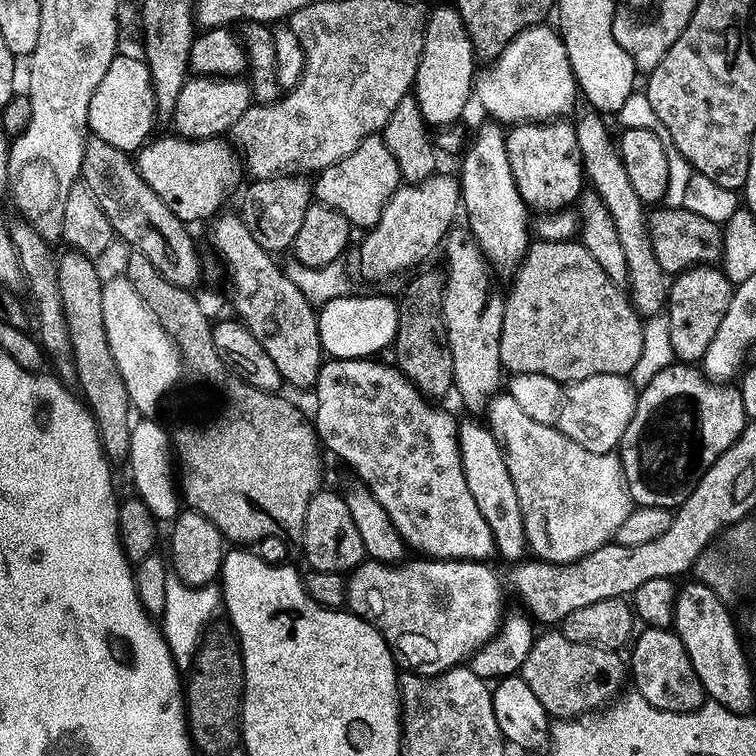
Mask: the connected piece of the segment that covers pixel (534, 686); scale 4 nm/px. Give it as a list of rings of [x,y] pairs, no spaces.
[[[560,630],[544,632],[541,636],[539,633],[533,639],[530,654],[526,654],[526,662],[520,667],[519,675],[523,676],[526,686],[530,686],[530,690],[534,690],[534,698],[538,698],[538,702],[542,702],[549,717],[570,720],[599,709],[605,701],[612,702],[617,699],[618,693],[625,687],[625,685],[623,686],[624,680],[626,684],[626,660],[625,657],[623,660],[620,655],[619,651],[600,648],[596,644],[574,642],[570,638],[566,638],[563,631]]]

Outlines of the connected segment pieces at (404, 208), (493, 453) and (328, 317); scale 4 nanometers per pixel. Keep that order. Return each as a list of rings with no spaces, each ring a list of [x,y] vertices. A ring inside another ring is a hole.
[[[434,174],[429,180],[424,180],[421,184],[409,184],[405,183],[403,186],[396,189],[395,194],[389,198],[388,204],[382,210],[382,214],[378,218],[378,222],[374,227],[367,229],[363,233],[364,241],[360,244],[360,253],[357,254],[356,260],[360,263],[360,272],[365,276],[368,280],[384,280],[387,276],[392,275],[394,272],[400,272],[403,268],[412,268],[415,269],[417,265],[416,263],[419,260],[424,260],[428,255],[431,254],[432,251],[439,249],[441,247],[442,241],[444,237],[448,234],[449,230],[453,227],[454,221],[452,219],[455,218],[456,212],[458,216],[458,209],[461,207],[462,201],[460,198],[460,186],[455,175],[452,176],[440,176],[441,174]]]
[[[476,418],[459,421],[456,437],[460,443],[462,470],[466,474],[466,486],[470,486],[470,494],[474,494],[474,502],[478,502],[478,510],[482,510],[482,518],[490,525],[490,534],[496,539],[496,552],[504,555],[511,562],[525,559],[528,539],[524,529],[522,506],[518,502],[518,490],[514,490],[514,482],[510,478],[510,470],[504,461],[504,449],[492,433],[491,428],[480,424]]]
[[[345,294],[334,297],[318,310],[318,334],[321,349],[337,360],[372,358],[396,338],[396,327],[400,321],[400,310],[395,299],[386,296],[352,296]]]

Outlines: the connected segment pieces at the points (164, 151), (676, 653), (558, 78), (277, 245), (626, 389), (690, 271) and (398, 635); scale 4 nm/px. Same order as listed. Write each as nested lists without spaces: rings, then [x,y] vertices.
[[[179,134],[171,135],[160,137],[157,135],[155,138],[149,139],[148,143],[135,153],[135,166],[140,171],[140,176],[146,182],[146,186],[150,186],[150,190],[154,190],[154,194],[158,194],[158,198],[162,198],[162,202],[166,202],[166,206],[170,206],[170,210],[177,218],[185,222],[204,219],[207,221],[217,213],[221,207],[219,204],[227,198],[228,191],[239,182],[240,172],[242,176],[242,161],[227,139],[192,139]]]
[[[645,627],[643,631],[641,636],[639,633],[635,637],[634,643],[631,645],[633,648],[632,660],[630,656],[630,680],[631,683],[632,680],[636,683],[633,684],[635,691],[640,692],[642,698],[646,698],[646,702],[650,702],[650,706],[654,706],[658,710],[675,712],[678,708],[678,704],[676,704],[676,680],[684,680],[689,676],[689,680],[681,686],[680,692],[684,695],[683,707],[688,710],[695,709],[701,699],[699,696],[702,696],[702,689],[699,680],[692,678],[696,675],[694,666],[689,664],[687,659],[682,658],[684,656],[684,643],[672,628]]]
[[[537,24],[520,31],[502,54],[475,75],[475,103],[478,102],[495,123],[502,126],[541,123],[567,117],[573,110],[576,98],[578,100],[573,70],[559,31],[549,26]]]
[[[281,174],[265,180],[253,179],[251,183],[244,192],[244,201],[238,207],[244,225],[252,229],[254,238],[267,252],[287,253],[294,238],[298,238],[298,229],[302,227],[302,218],[306,218],[308,205],[313,203],[313,181],[304,174]]]
[[[598,374],[594,378],[582,378],[563,389],[555,427],[586,450],[612,452],[619,445],[626,426],[630,426],[630,418],[636,413],[637,395],[637,385],[628,376]]]
[[[716,266],[687,268],[671,281],[668,289],[666,315],[670,326],[670,346],[674,346],[674,357],[680,362],[703,361],[706,350],[726,318],[734,286]]]
[[[364,558],[347,573],[345,590],[347,611],[375,626],[388,647],[411,671],[436,676],[447,668],[463,665],[500,629],[504,609],[504,588],[491,563],[478,560],[434,560],[412,558],[395,566]]]

